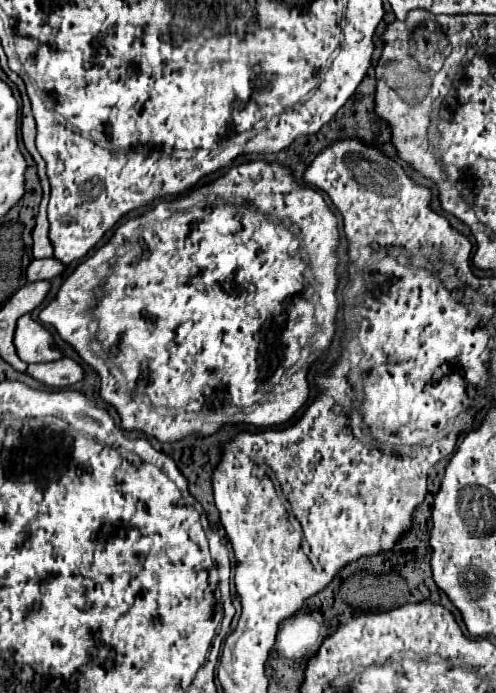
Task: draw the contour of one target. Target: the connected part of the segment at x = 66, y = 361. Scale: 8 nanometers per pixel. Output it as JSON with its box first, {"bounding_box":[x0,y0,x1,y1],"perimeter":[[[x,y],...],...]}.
{"bounding_box":[25,358,83,388],"perimeter":[[[61,358],[47,364],[29,364],[25,372],[51,388],[67,388],[83,380],[83,368],[71,358]]]}

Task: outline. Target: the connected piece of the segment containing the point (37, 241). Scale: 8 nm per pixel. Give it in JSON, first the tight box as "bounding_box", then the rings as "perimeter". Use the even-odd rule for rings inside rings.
{"bounding_box":[33,188,53,258],"perimeter":[[[43,188],[43,200],[39,206],[37,214],[37,226],[33,230],[33,258],[51,258],[53,256],[53,246],[49,242],[49,222],[47,222],[47,200],[49,200],[49,188]]]}

